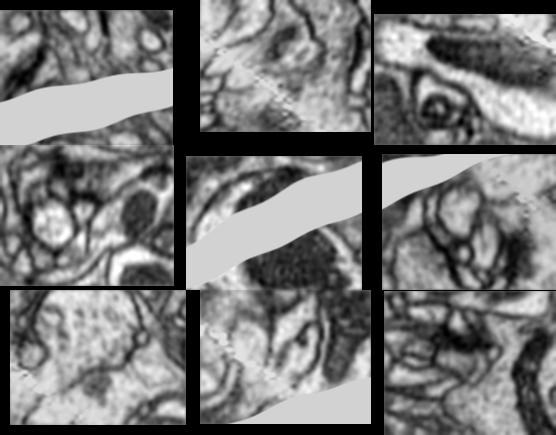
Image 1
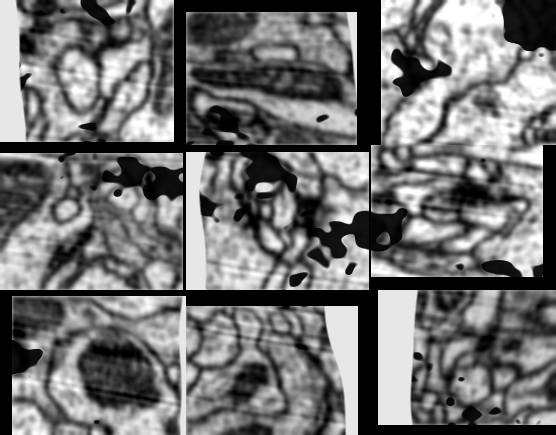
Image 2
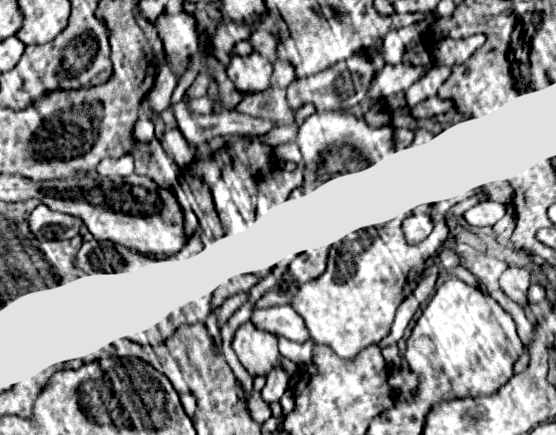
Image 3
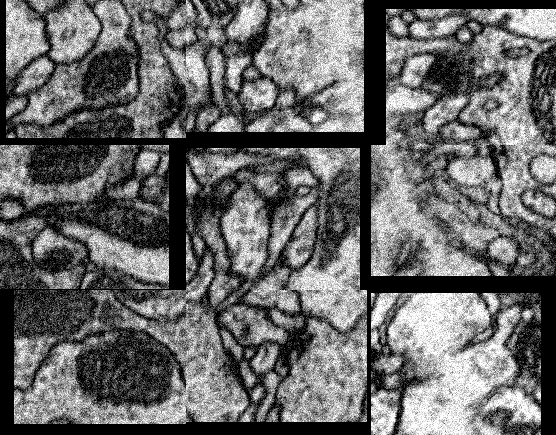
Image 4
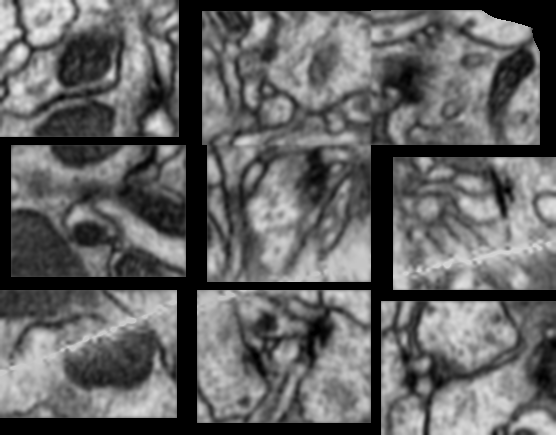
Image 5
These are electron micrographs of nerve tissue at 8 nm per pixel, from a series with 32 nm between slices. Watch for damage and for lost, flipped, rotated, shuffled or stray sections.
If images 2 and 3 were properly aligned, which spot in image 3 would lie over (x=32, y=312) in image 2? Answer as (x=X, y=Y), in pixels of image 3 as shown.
(x=24, y=285)

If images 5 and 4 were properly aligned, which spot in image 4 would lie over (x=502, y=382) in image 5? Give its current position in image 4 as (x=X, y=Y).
(x=476, y=362)

